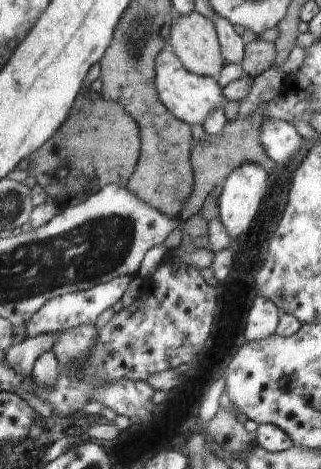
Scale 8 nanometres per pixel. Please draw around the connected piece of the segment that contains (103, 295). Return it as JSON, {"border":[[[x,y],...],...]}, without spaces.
{"border":[[[132,275],[118,276],[108,283],[102,283],[89,290],[65,293],[64,295],[59,295],[58,297],[48,300],[48,303],[44,304],[43,308],[40,308],[40,311],[36,312],[35,315],[32,316],[31,321],[26,324],[27,337],[34,338],[43,334],[59,332],[60,330],[78,328],[81,326],[94,326],[98,316],[100,316],[104,310],[112,308],[112,306],[122,299],[123,294],[133,278],[134,276]]]}

